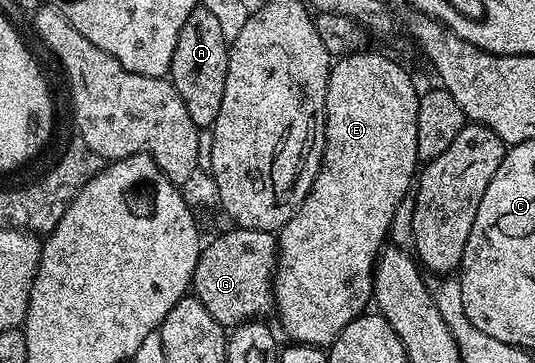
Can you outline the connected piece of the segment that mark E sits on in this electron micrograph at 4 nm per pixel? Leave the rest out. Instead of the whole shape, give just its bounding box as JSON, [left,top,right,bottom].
[274,51,420,347]

